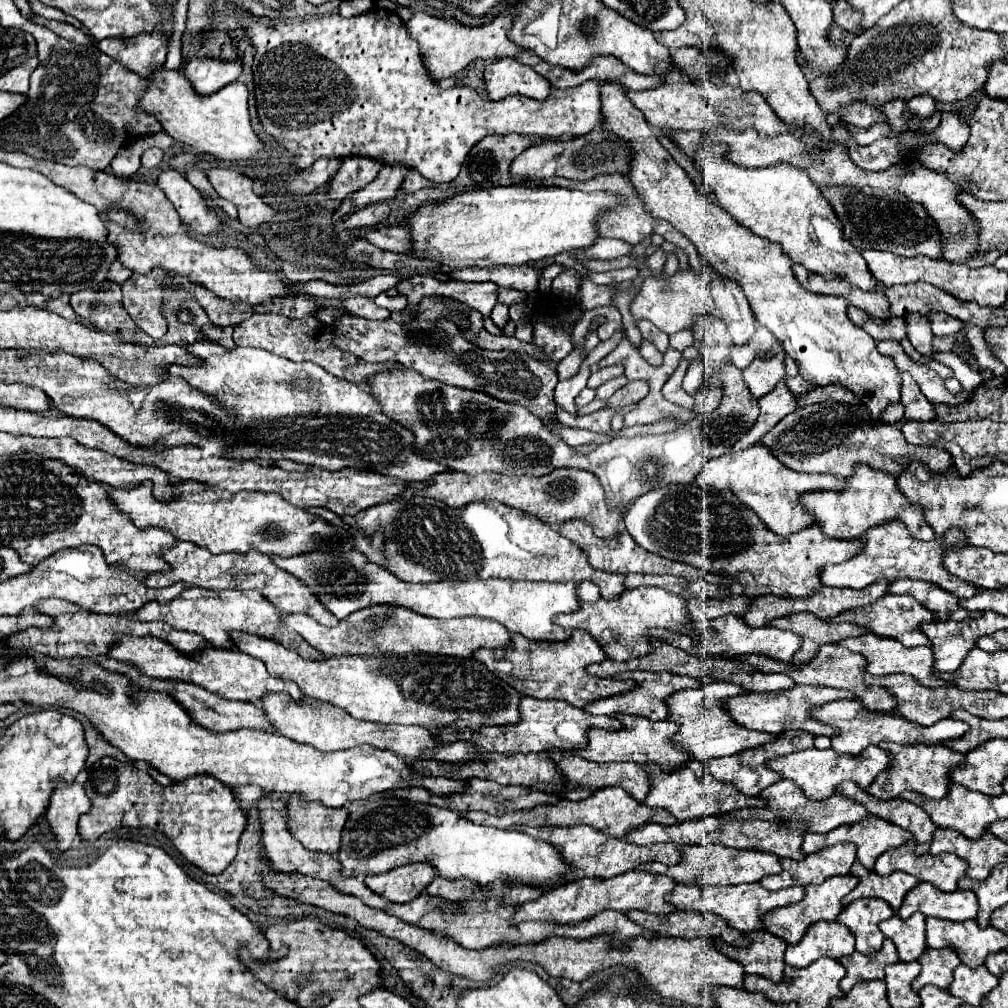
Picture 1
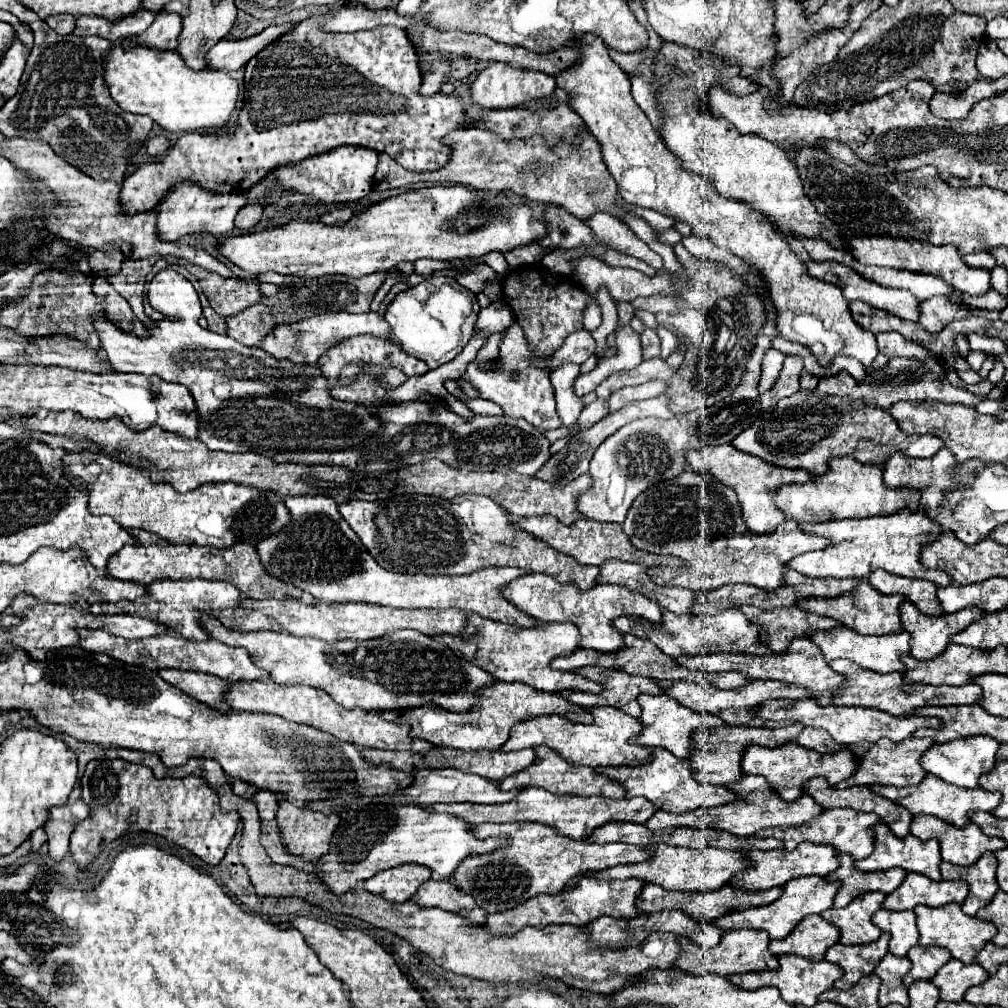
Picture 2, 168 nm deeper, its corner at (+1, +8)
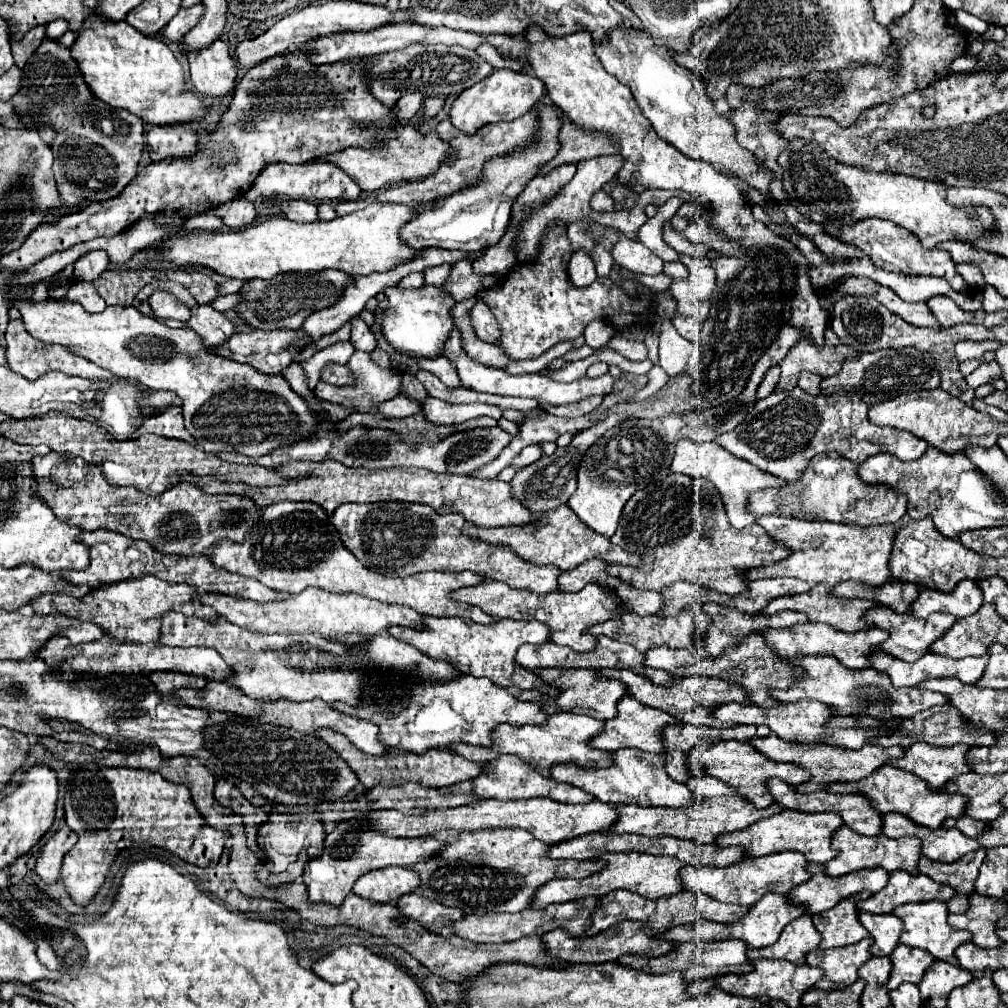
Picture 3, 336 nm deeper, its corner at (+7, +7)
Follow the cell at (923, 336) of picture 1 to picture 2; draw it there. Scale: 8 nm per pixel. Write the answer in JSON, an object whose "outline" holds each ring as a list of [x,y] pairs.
{"outline":[[[933,296],[929,300],[923,300],[919,304],[919,324],[929,332],[929,334],[937,334],[941,332],[941,328],[945,324],[949,324],[951,320],[961,320],[967,316],[987,316],[989,320],[997,320],[999,312],[987,312],[987,310],[973,310],[969,312],[967,308],[963,308],[961,304],[953,304],[949,298],[945,296]]]}

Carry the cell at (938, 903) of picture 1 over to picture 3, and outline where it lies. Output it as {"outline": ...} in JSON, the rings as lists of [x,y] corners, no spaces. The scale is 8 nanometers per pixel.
{"outline":[[[889,873],[889,883],[865,901],[859,901],[857,909],[865,913],[891,913],[897,905],[913,901],[949,901],[953,889],[943,883],[935,883],[925,875]]]}

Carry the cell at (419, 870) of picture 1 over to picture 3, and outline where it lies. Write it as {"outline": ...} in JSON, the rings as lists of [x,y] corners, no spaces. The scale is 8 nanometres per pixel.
{"outline":[[[383,867],[359,877],[353,893],[373,903],[393,903],[419,887],[419,875],[405,867]]]}

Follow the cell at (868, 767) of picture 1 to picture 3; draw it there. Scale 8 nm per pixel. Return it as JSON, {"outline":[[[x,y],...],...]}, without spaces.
{"outline":[[[721,741],[721,743],[715,743],[715,745],[695,747],[689,753],[687,765],[689,765],[689,771],[691,771],[693,777],[701,777],[701,775],[715,777],[715,779],[735,787],[737,795],[747,799],[757,809],[769,807],[773,803],[771,795],[767,793],[767,787],[765,787],[765,781],[771,775],[781,777],[781,771],[783,771],[783,781],[789,783],[789,785],[799,785],[799,783],[807,781],[807,769],[799,769],[797,765],[785,765],[785,767],[775,765],[773,761],[767,761],[767,757],[763,757],[757,749],[751,749],[749,743],[741,743],[741,741]]]}

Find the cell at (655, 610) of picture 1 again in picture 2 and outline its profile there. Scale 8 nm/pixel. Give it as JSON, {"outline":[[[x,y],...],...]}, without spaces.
{"outline":[[[527,574],[525,578],[513,580],[505,588],[505,598],[541,622],[577,624],[581,632],[581,648],[591,648],[597,652],[617,652],[617,648],[623,648],[623,634],[613,626],[613,620],[619,616],[641,616],[651,624],[661,624],[663,620],[663,610],[655,600],[619,584],[597,584],[583,592],[575,584],[557,582],[547,574]]]}

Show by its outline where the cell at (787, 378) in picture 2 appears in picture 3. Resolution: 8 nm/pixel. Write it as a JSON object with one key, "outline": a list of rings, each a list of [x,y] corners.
{"outline":[[[831,327],[825,329],[823,347],[817,347],[811,343],[813,341],[809,337],[803,337],[803,341],[799,341],[799,345],[795,345],[795,349],[791,349],[791,353],[787,353],[787,357],[779,363],[781,381],[777,389],[789,391],[791,387],[795,387],[801,371],[811,371],[821,377],[837,375],[841,371],[841,361],[857,355],[855,349],[843,345],[839,337],[835,337]]]}

